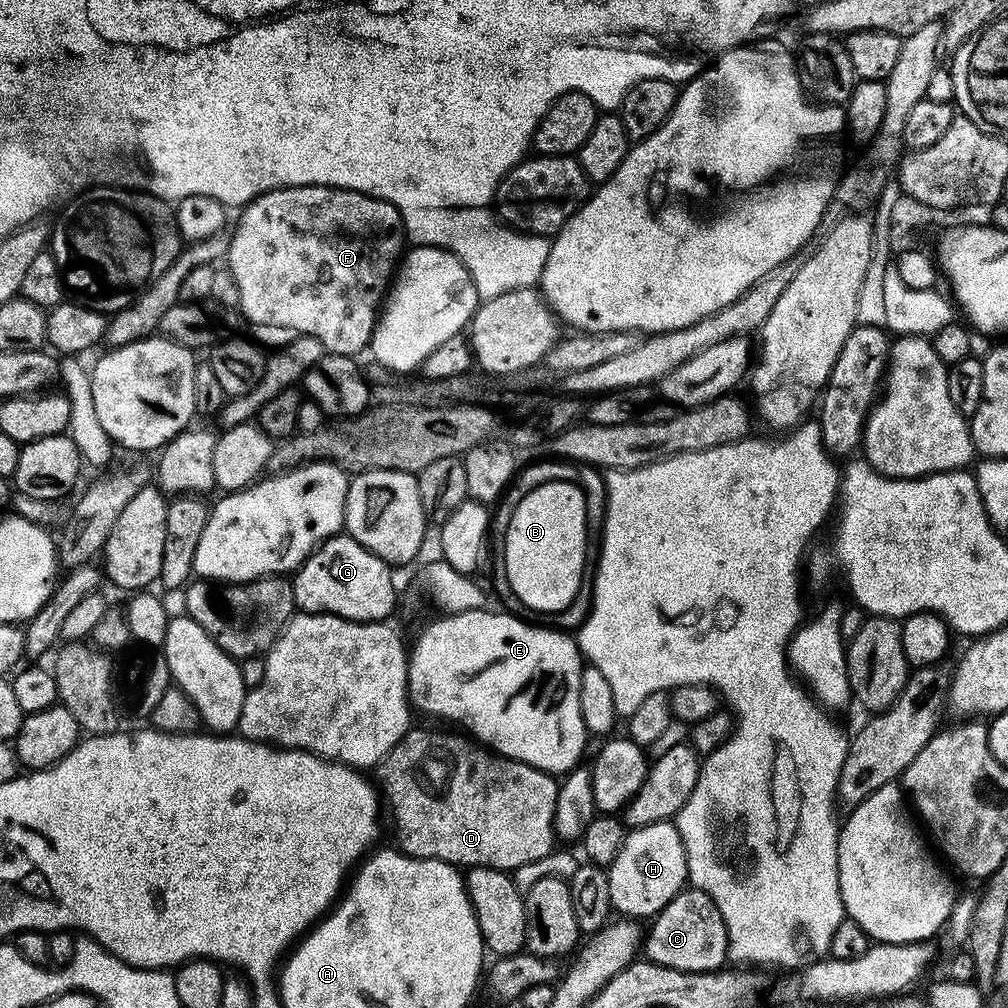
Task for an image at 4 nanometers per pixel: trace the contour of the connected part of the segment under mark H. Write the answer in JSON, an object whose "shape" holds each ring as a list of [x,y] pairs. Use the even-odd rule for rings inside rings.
{"shape":[[[672,820],[654,822],[650,826],[633,828],[618,850],[618,858],[607,865],[610,878],[610,902],[624,918],[655,917],[689,883],[686,850]]]}

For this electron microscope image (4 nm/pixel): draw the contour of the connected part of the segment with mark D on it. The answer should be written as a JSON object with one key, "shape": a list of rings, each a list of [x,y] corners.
{"shape":[[[409,727],[408,733],[390,750],[390,754],[378,765],[380,780],[378,788],[382,793],[385,805],[392,807],[392,824],[396,827],[395,847],[405,856],[413,856],[419,860],[441,860],[447,864],[470,868],[498,868],[501,870],[514,870],[518,866],[526,866],[526,862],[538,862],[538,858],[546,858],[557,847],[558,837],[554,830],[554,802],[558,780],[553,773],[543,772],[526,762],[518,762],[509,756],[501,756],[499,752],[469,738],[467,735],[455,736],[452,732],[431,732],[428,728]]]}

